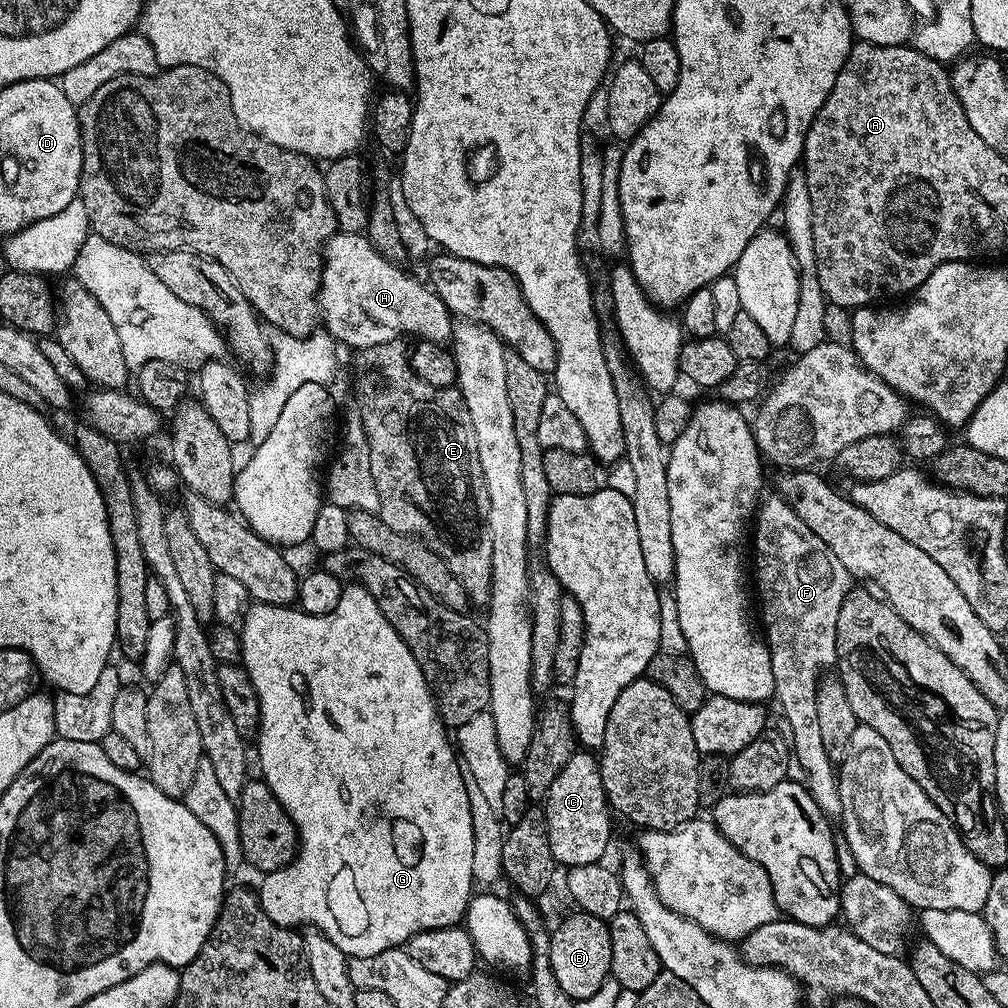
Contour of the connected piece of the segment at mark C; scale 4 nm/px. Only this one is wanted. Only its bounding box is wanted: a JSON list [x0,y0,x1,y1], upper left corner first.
[542,750,614,869]

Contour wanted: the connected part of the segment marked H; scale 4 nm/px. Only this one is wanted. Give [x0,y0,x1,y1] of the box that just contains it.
[320,231,453,350]

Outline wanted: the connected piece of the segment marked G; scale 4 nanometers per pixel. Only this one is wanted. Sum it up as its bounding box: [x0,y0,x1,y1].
[238,582,474,958]

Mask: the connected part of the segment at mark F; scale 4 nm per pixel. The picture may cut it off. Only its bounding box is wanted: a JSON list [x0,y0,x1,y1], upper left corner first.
[754,494,850,817]

